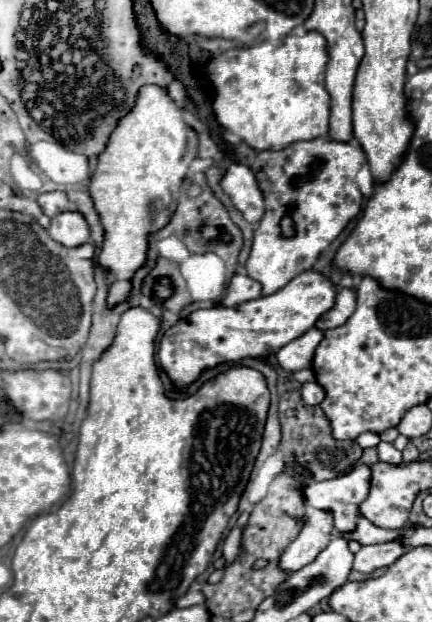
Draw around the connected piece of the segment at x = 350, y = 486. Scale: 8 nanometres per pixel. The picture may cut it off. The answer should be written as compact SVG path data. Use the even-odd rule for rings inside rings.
M361 463L347 475L307 485L305 505L309 509L313 507L331 511L335 529L339 533L351 533L361 515L359 505L369 495L369 489L371 489L371 469Z

